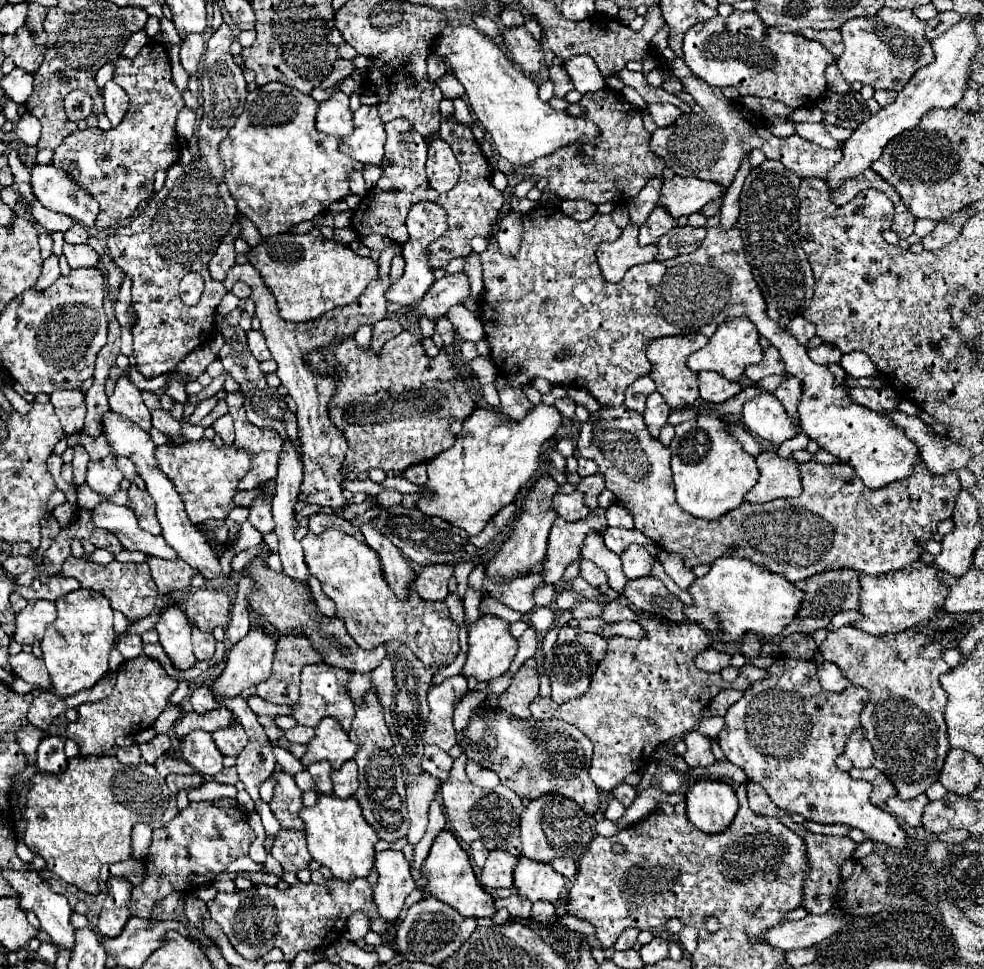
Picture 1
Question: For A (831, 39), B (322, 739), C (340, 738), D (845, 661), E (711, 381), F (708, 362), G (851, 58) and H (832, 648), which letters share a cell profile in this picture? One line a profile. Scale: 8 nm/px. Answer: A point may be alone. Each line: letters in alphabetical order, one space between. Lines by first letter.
A
B C
D H
E
F
G

